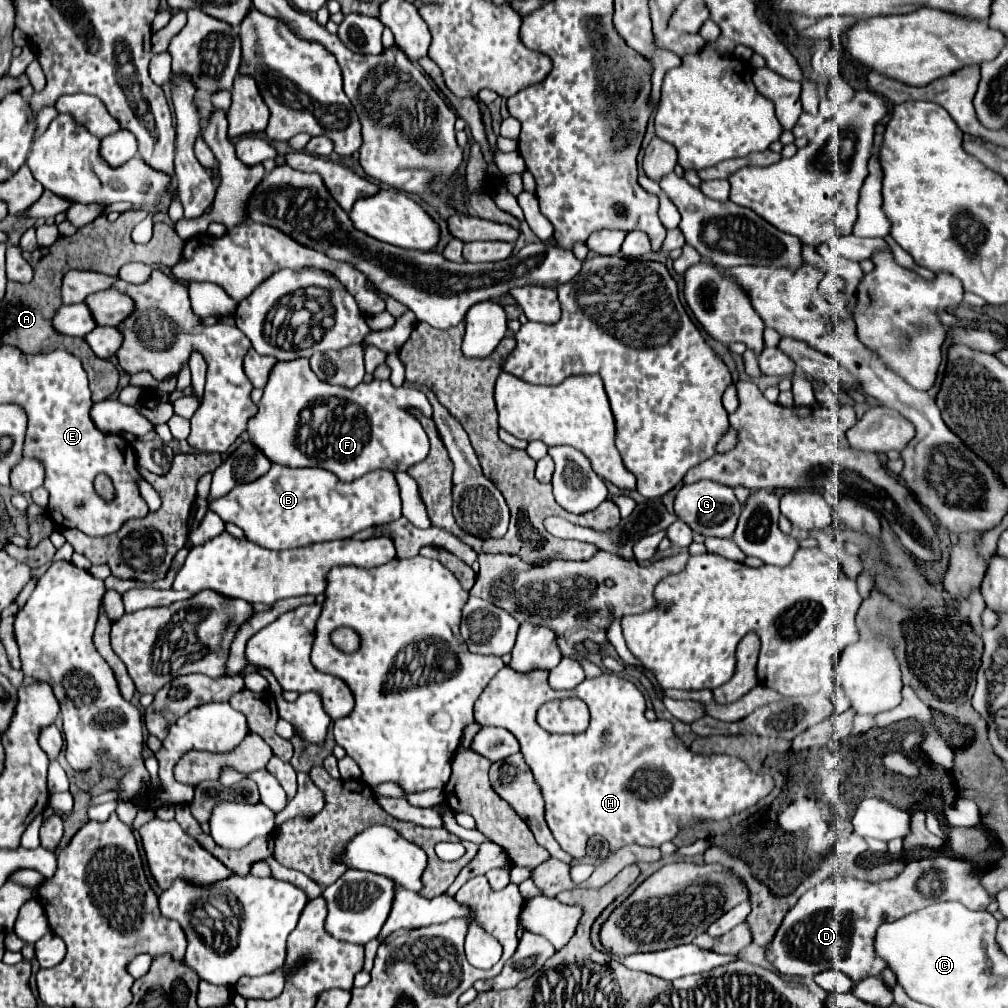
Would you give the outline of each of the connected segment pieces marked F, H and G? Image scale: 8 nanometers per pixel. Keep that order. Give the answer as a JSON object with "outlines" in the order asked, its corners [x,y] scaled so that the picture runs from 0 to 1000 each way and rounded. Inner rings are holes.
{"outlines":[[[[295,355],[287,359],[275,359],[271,369],[267,369],[257,407],[247,417],[245,431],[247,437],[259,444],[271,460],[283,460],[289,464],[320,464],[330,468],[338,478],[350,478],[360,470],[376,464],[388,468],[404,466],[424,452],[426,435],[408,407],[416,407],[418,411],[428,413],[428,401],[424,399],[422,391],[412,385],[392,385],[386,377],[368,377],[366,381],[358,379],[352,387],[326,383],[311,371],[305,355]]],[[[499,663],[491,669],[485,681],[471,696],[471,714],[477,720],[499,720],[517,738],[517,748],[525,758],[529,772],[533,774],[541,794],[541,813],[555,839],[576,853],[580,837],[588,827],[600,829],[606,843],[614,843],[620,837],[656,839],[668,833],[676,821],[684,821],[701,813],[721,813],[723,810],[751,798],[765,782],[765,770],[753,770],[745,766],[739,756],[729,750],[695,750],[684,746],[676,734],[670,732],[668,720],[662,714],[644,716],[638,708],[640,692],[626,677],[600,667],[592,673],[582,673],[570,685],[547,685],[543,679],[543,667],[533,665],[525,669],[513,669]],[[578,692],[586,706],[586,718],[578,728],[547,728],[539,724],[531,710],[533,704],[545,694]]],[[[693,476],[688,480],[680,480],[670,492],[670,510],[676,514],[684,524],[695,532],[713,532],[723,534],[731,522],[735,502],[727,490],[727,484],[711,480],[707,476]]]]}

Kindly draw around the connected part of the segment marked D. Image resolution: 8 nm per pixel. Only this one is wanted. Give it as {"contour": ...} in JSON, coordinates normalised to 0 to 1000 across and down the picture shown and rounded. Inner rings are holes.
{"contour":[[[928,849],[926,853],[924,851],[906,853],[886,873],[874,873],[868,877],[828,867],[816,873],[814,877],[811,877],[809,881],[801,883],[791,893],[791,897],[779,907],[775,921],[771,921],[765,937],[761,937],[761,952],[775,966],[781,966],[781,968],[809,968],[811,964],[830,960],[850,976],[862,968],[870,968],[878,960],[878,954],[866,942],[868,923],[876,915],[886,915],[902,905],[910,905],[922,897],[939,895],[939,893],[953,895],[961,903],[977,903],[979,897],[983,895],[983,889],[971,877],[971,869],[965,867],[965,859],[961,855],[939,851],[939,849]]]}

